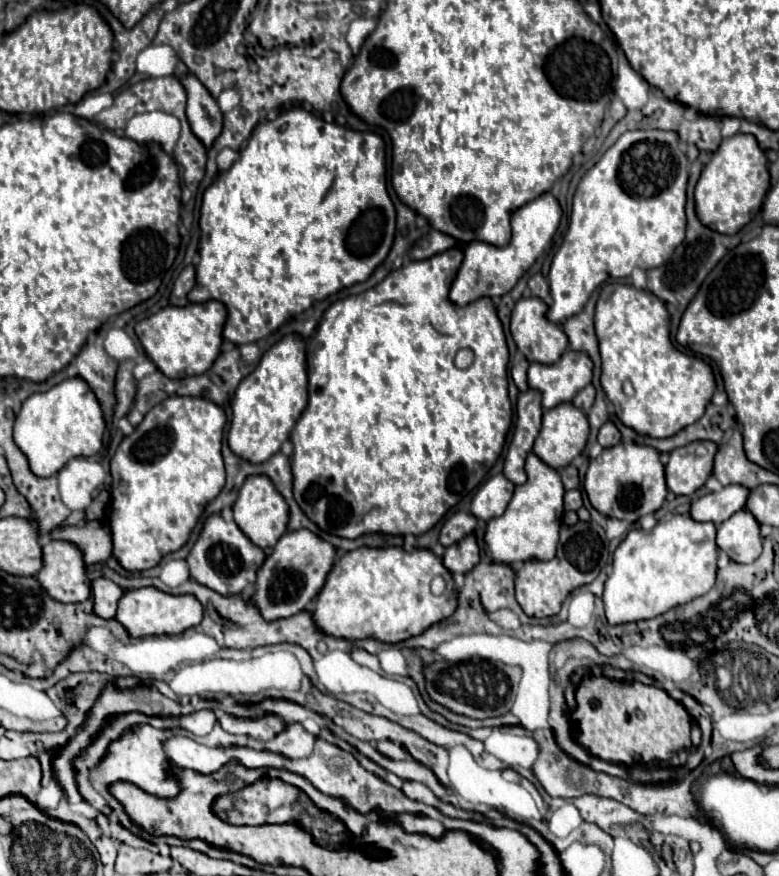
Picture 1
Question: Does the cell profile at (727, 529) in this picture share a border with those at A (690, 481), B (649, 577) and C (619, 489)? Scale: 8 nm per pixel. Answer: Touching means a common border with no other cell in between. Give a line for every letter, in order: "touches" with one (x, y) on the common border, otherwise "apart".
A: apart
B: touches (715, 539)
C: apart

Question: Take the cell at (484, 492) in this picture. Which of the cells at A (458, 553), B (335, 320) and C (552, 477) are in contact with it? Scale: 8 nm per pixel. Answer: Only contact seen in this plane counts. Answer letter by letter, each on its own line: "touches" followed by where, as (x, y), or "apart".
A: apart
B: touches (480, 483)
C: touches (505, 508)

